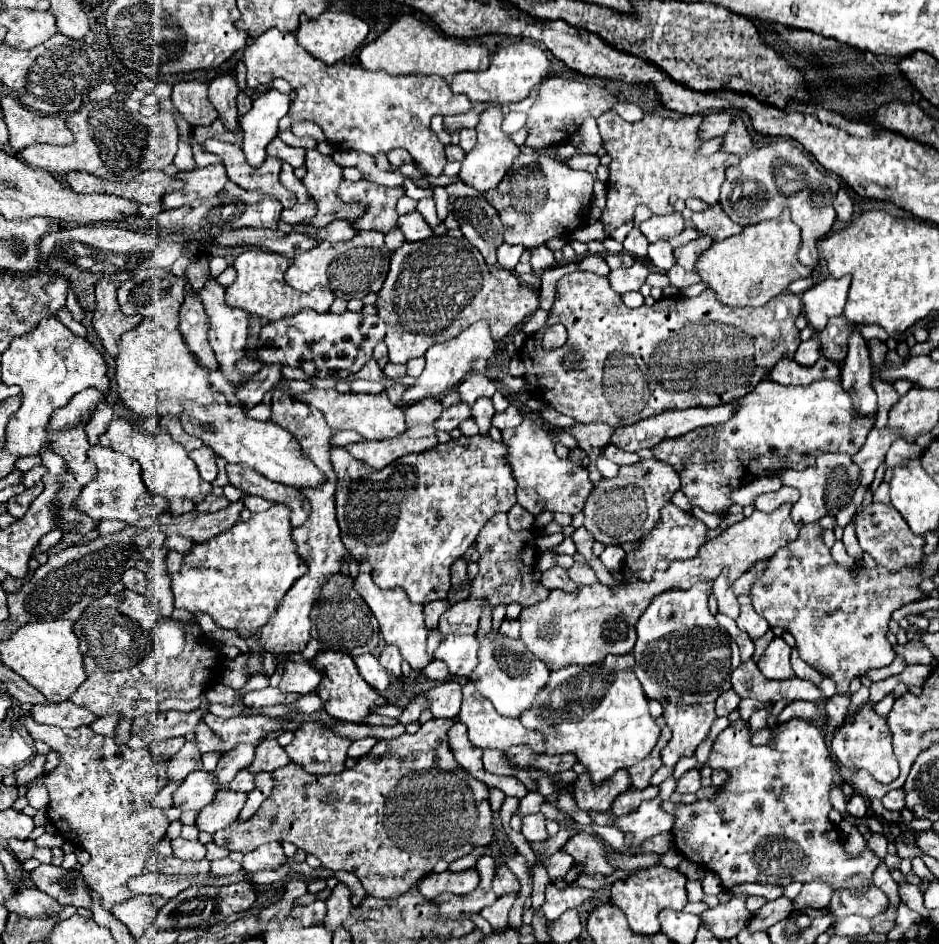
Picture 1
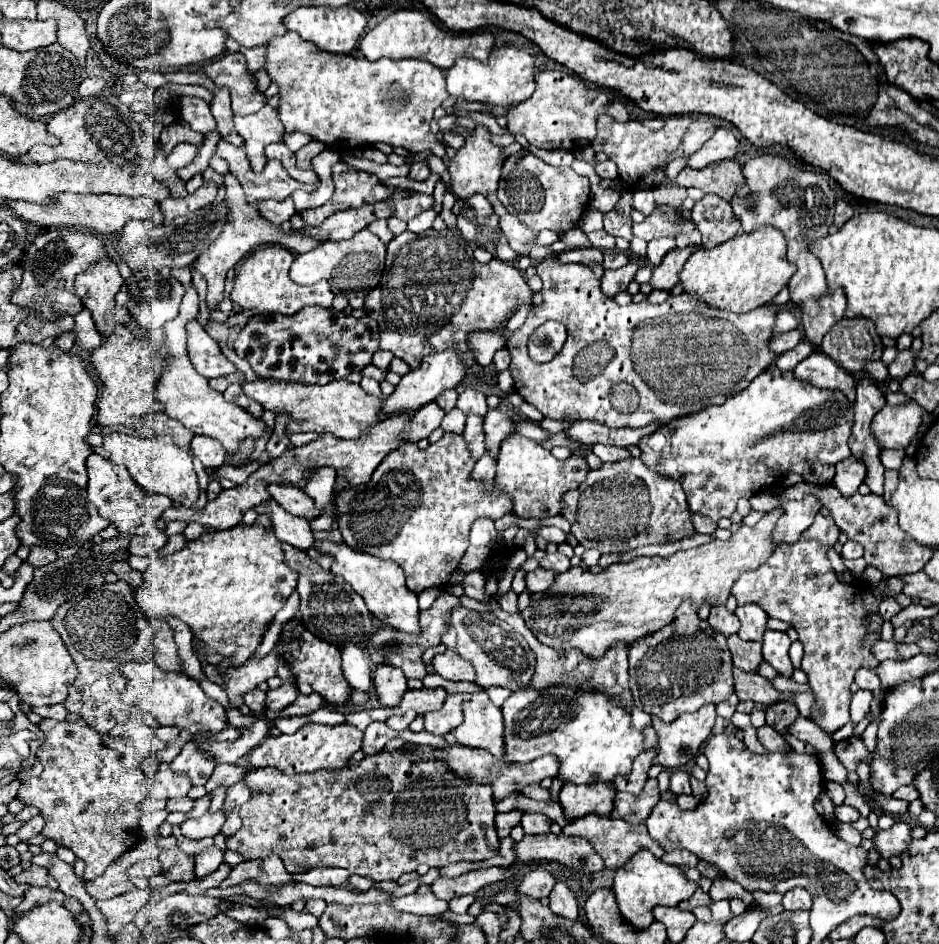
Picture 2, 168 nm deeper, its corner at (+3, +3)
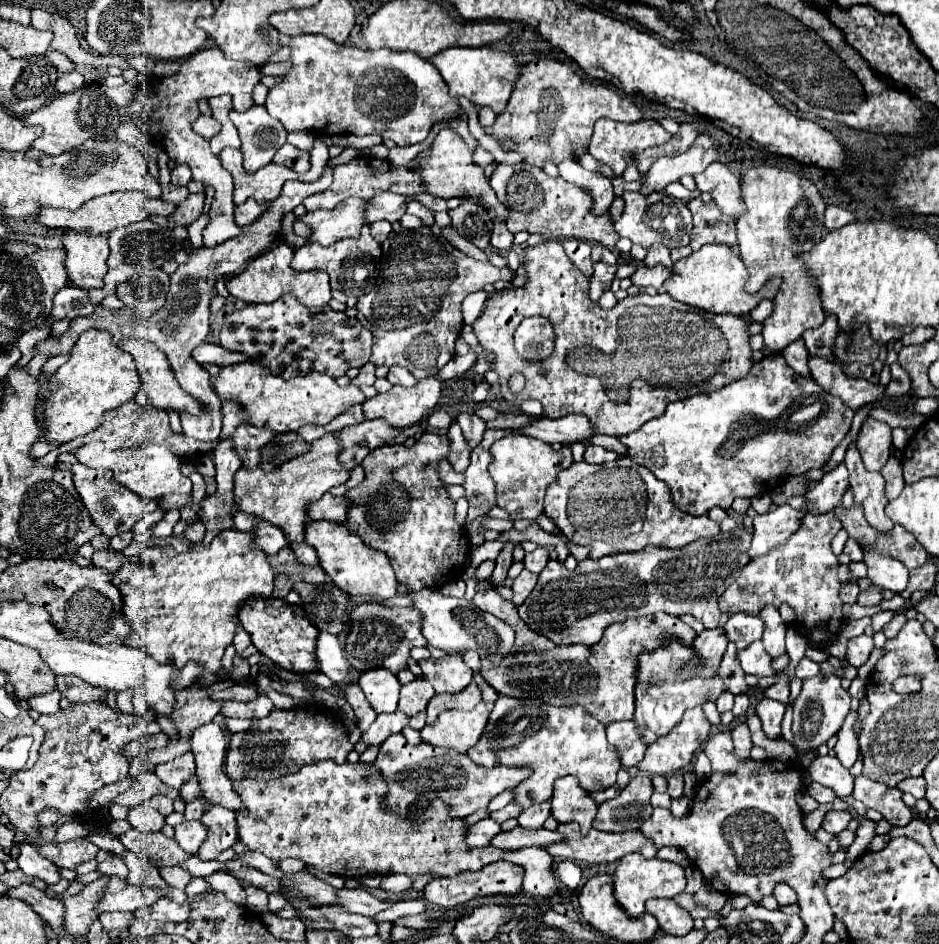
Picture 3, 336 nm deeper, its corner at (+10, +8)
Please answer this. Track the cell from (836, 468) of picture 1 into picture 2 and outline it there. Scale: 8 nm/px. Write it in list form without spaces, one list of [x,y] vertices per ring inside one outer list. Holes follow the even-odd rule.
[[[806,496],[802,500],[782,502],[782,516],[774,528],[772,542],[774,544],[794,544],[800,540],[802,532],[810,528],[814,516],[820,510],[820,502],[814,496]]]

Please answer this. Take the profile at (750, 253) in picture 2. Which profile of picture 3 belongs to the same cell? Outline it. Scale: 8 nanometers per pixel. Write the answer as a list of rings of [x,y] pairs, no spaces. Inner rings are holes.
[[[703,245],[699,251],[691,253],[689,257],[673,265],[673,275],[665,281],[663,287],[673,299],[685,305],[699,307],[713,313],[733,313],[733,315],[747,317],[749,311],[755,309],[761,299],[773,299],[777,289],[781,287],[781,279],[775,277],[767,281],[757,293],[747,293],[745,291],[747,275],[749,275],[747,265],[743,263],[739,253],[723,245]]]

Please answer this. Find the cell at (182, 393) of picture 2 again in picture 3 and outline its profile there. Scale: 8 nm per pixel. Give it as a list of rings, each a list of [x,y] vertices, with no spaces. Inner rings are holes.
[[[127,339],[127,341],[119,343],[119,347],[133,355],[137,371],[139,371],[141,387],[137,391],[137,404],[169,409],[169,411],[175,411],[175,413],[183,411],[183,413],[191,413],[191,415],[201,415],[199,411],[195,411],[195,399],[191,395],[187,395],[187,391],[183,391],[179,383],[175,383],[175,375],[173,375],[171,365],[169,365],[169,361],[167,361],[163,351],[159,351],[153,345],[143,345],[143,343],[135,341],[135,339]]]

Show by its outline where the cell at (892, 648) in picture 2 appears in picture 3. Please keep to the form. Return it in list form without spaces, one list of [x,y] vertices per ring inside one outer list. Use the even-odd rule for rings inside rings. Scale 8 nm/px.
[[[859,635],[847,641],[847,657],[849,663],[855,667],[861,667],[869,659],[871,651],[873,651],[873,637],[869,635]]]

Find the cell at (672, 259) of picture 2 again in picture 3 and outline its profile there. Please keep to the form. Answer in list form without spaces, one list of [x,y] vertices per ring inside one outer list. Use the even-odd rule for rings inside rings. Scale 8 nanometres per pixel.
[[[641,265],[631,275],[631,281],[637,287],[653,287],[653,289],[659,289],[669,275],[671,275],[671,269],[667,269],[667,267],[661,267],[661,265],[645,267],[645,265]]]

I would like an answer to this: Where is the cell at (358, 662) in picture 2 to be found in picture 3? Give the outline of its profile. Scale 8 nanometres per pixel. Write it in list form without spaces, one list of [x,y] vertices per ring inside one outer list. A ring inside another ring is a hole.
[[[327,631],[319,633],[317,659],[319,659],[319,671],[325,673],[333,683],[343,683],[349,679],[351,665],[347,663],[345,651],[337,635],[331,635]]]

